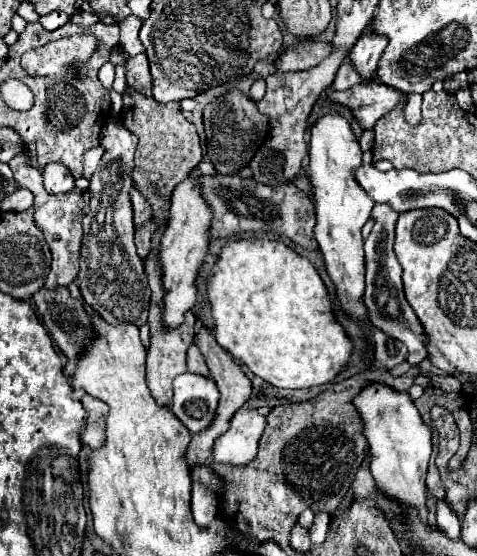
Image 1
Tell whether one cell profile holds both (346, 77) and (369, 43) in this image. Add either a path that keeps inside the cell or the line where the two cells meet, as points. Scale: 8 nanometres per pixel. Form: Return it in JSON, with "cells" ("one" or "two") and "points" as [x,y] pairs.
{"cells":"two","points":[[346,59],[352,64],[352,67],[356,69],[356,71],[358,71],[358,73],[363,77],[363,82]]}

